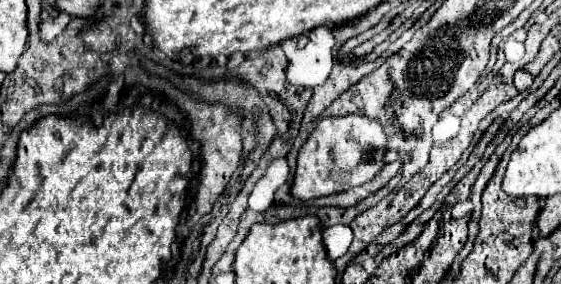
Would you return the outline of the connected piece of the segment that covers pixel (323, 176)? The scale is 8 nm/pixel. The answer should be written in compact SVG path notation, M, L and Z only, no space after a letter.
M365 114L323 118L299 150L291 194L299 200L311 200L371 182L385 166L385 152L387 134L383 124L367 118Z

